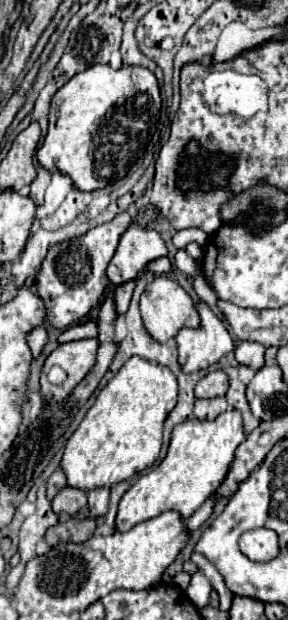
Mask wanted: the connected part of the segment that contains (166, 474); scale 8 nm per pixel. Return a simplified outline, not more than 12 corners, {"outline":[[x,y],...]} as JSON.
{"outline":[[239,410],[185,420],[121,498],[115,528],[189,518],[245,440]]}

